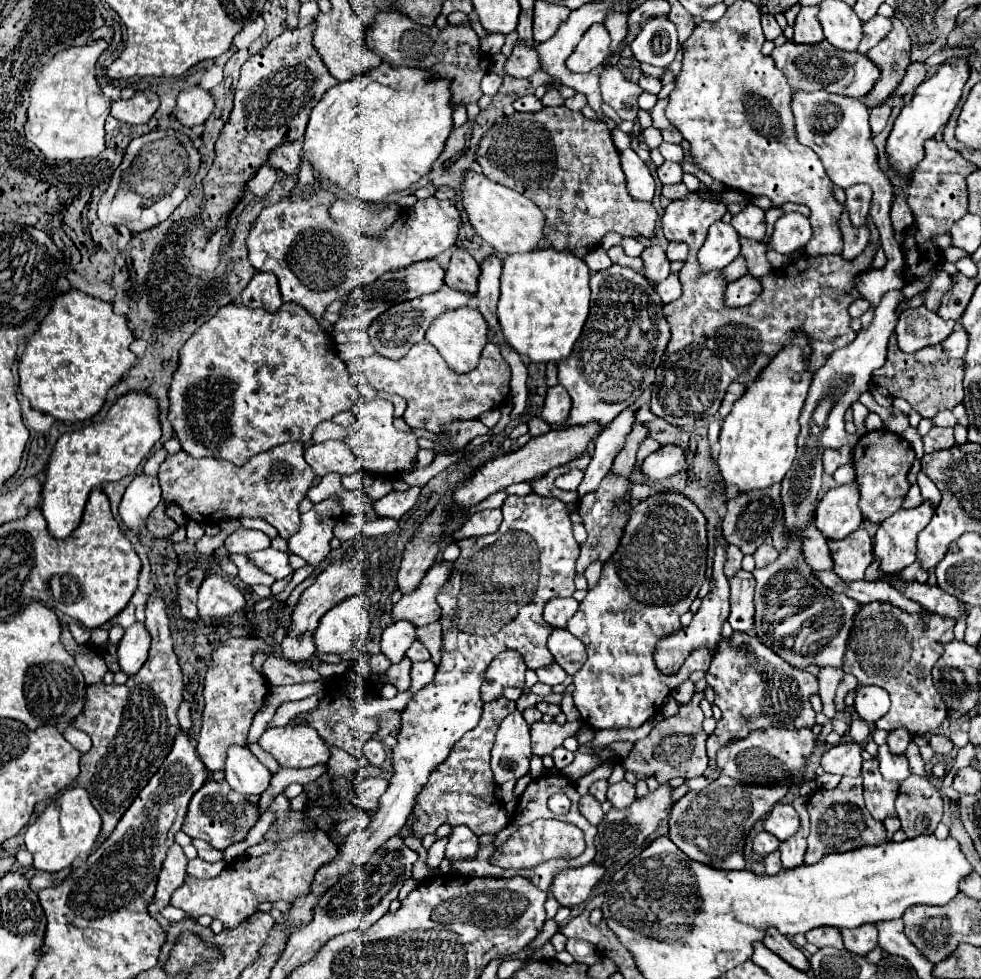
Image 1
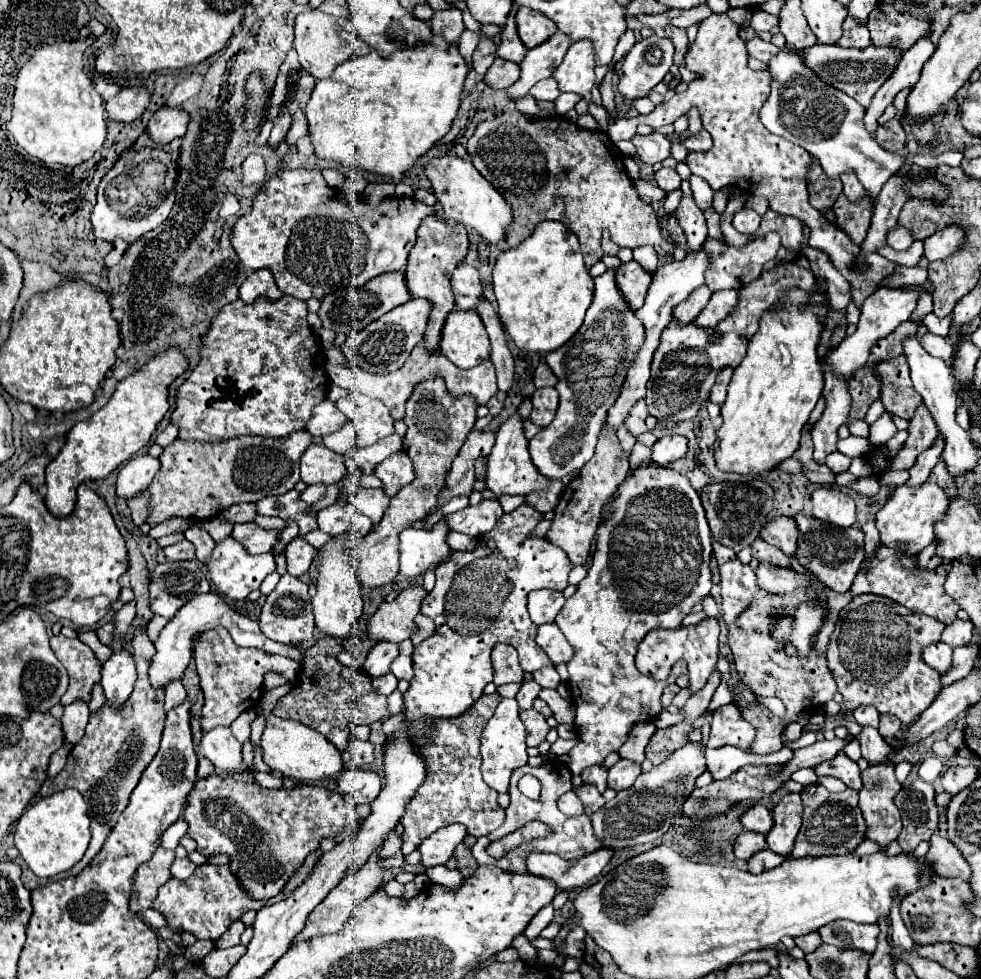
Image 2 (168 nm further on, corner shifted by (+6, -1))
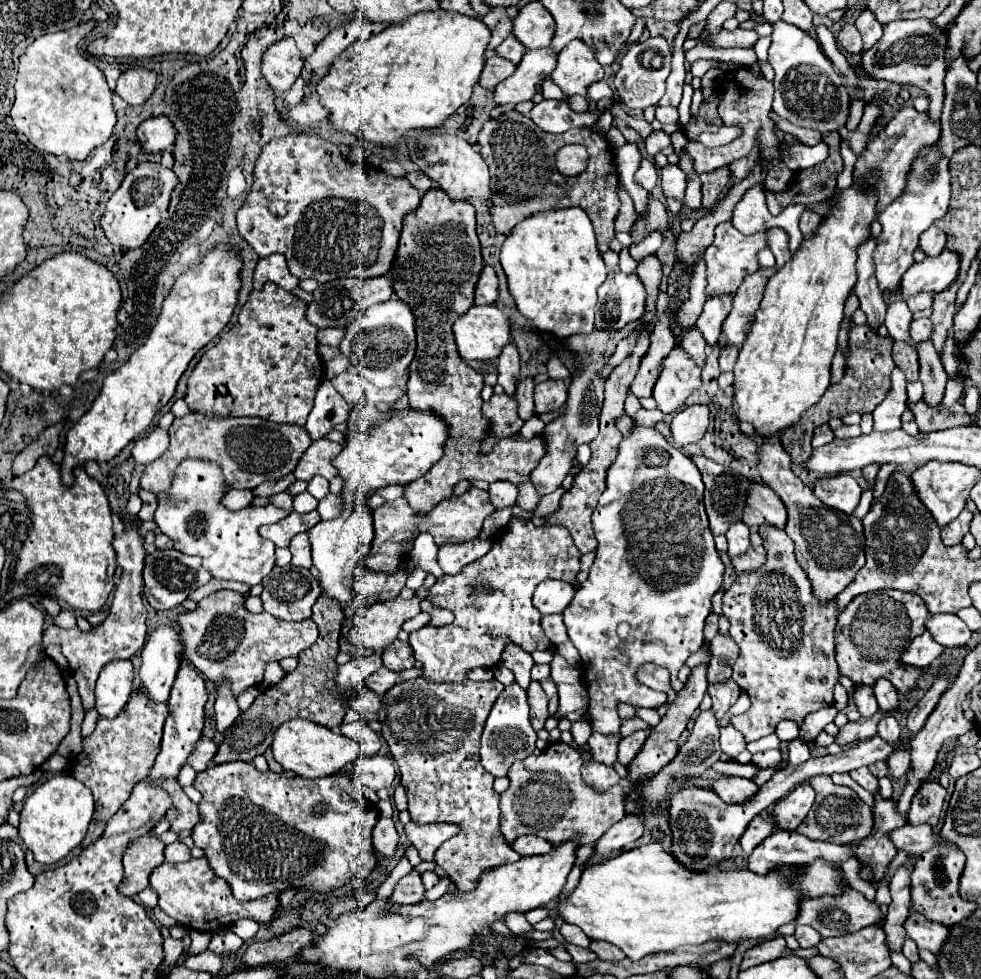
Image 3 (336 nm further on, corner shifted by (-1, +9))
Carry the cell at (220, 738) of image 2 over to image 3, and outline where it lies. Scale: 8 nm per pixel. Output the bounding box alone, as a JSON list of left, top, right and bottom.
[215,685,239,733]

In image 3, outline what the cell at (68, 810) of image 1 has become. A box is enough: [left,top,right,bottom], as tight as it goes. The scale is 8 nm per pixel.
[19,775,95,865]

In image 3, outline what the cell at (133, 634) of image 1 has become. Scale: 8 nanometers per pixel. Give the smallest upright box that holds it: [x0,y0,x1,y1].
[95,661,133,717]

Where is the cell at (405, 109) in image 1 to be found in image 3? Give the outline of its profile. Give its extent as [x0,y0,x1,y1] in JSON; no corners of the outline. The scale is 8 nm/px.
[317,11,489,147]

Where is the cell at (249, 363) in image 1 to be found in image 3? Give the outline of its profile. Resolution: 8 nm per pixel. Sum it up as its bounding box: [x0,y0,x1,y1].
[185,281,325,425]

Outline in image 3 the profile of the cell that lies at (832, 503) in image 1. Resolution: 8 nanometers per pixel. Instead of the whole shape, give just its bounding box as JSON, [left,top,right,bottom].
[815,475,861,515]

